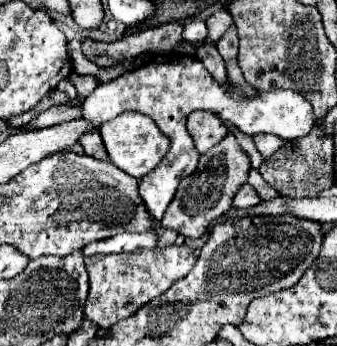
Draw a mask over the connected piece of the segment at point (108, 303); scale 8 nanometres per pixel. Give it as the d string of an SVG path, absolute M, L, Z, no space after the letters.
M168 246L168 248L140 248L140 252L128 254L96 254L88 256L86 270L90 276L90 290L84 304L84 316L98 328L112 328L116 322L132 316L152 298L164 294L176 280L184 278L194 266L192 248Z

